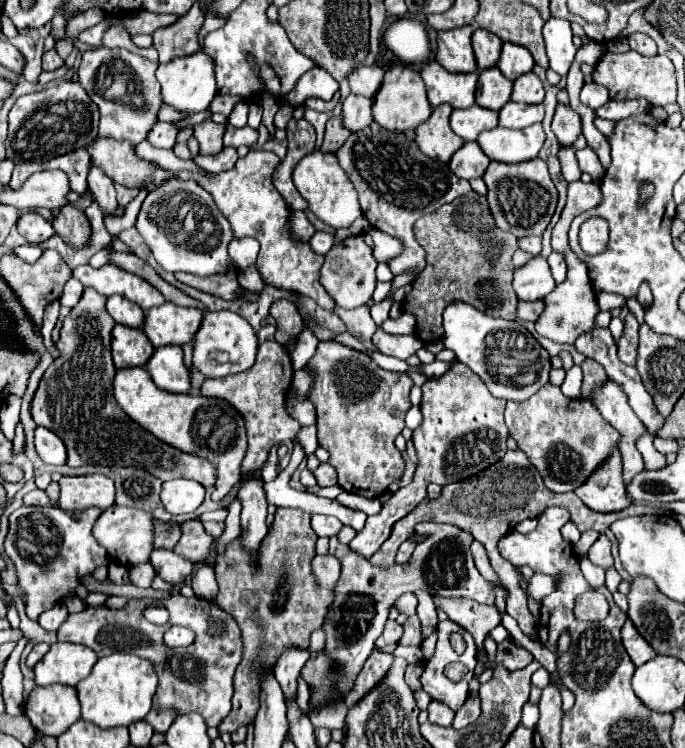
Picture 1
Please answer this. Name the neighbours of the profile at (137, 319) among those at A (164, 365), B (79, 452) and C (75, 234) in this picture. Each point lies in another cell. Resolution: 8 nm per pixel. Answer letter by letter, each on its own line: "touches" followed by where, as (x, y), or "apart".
A: apart
B: touches (109, 312)
C: apart

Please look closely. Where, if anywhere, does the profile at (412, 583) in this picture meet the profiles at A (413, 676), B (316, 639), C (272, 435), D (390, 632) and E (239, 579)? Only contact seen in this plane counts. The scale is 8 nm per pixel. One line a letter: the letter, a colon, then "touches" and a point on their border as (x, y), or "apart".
A: apart
B: touches (325, 637)
C: apart
D: touches (381, 633)
E: touches (329, 607)

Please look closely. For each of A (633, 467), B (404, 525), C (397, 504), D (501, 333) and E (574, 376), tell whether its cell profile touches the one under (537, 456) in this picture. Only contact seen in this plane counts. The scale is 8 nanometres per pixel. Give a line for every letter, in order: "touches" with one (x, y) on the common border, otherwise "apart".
A: touches (607, 422)
B: touches (541, 475)
C: touches (504, 419)
D: touches (529, 397)
E: touches (567, 396)

